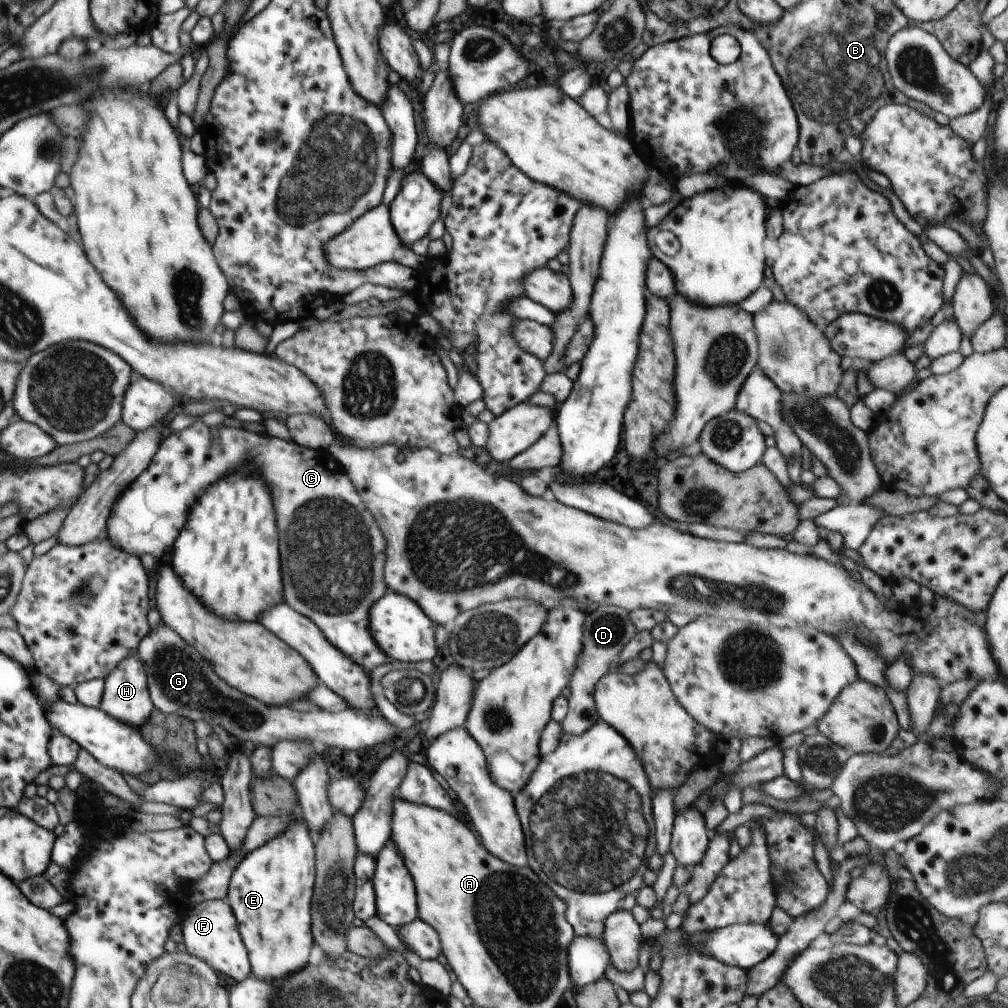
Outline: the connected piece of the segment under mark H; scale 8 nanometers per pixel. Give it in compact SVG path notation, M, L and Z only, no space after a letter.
M136 650L129 657L120 661L119 665L105 678L103 700L99 708L118 722L140 729L156 710L147 686L144 665L139 659L138 650Z

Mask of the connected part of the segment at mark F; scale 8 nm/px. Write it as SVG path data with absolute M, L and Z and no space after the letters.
M214 899L193 904L183 915L181 925L183 941L191 955L205 960L216 972L226 974L237 983L241 983L252 974L249 954L242 942L237 918L226 900Z

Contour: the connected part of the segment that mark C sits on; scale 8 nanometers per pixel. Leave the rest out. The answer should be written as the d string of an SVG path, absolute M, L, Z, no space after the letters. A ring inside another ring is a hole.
M203 421L180 431L167 431L148 468L116 499L107 520L106 538L132 556L140 558L150 554L158 560L168 552L168 548L175 545L199 496L209 486L246 464L252 464L259 469L259 474L274 500L276 522L280 532L284 602L317 624L330 644L347 657L353 658L354 662L370 674L374 668L384 664L388 657L372 638L368 620L371 606L388 590L385 583L386 541L352 481L327 449L309 449L292 440L285 441L268 434L257 434L224 424L213 428L205 425ZM286 512L292 514L290 524L286 524ZM328 588L334 588L334 592L328 594Z

